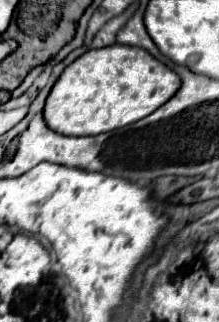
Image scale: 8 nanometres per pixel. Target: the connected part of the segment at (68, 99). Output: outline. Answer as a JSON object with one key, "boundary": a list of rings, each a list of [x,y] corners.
{"boundary":[[[112,44],[106,48],[88,50],[66,66],[52,86],[44,106],[44,122],[48,128],[64,136],[92,136],[110,132],[152,114],[156,108],[168,102],[178,88],[180,78],[142,48]]]}

